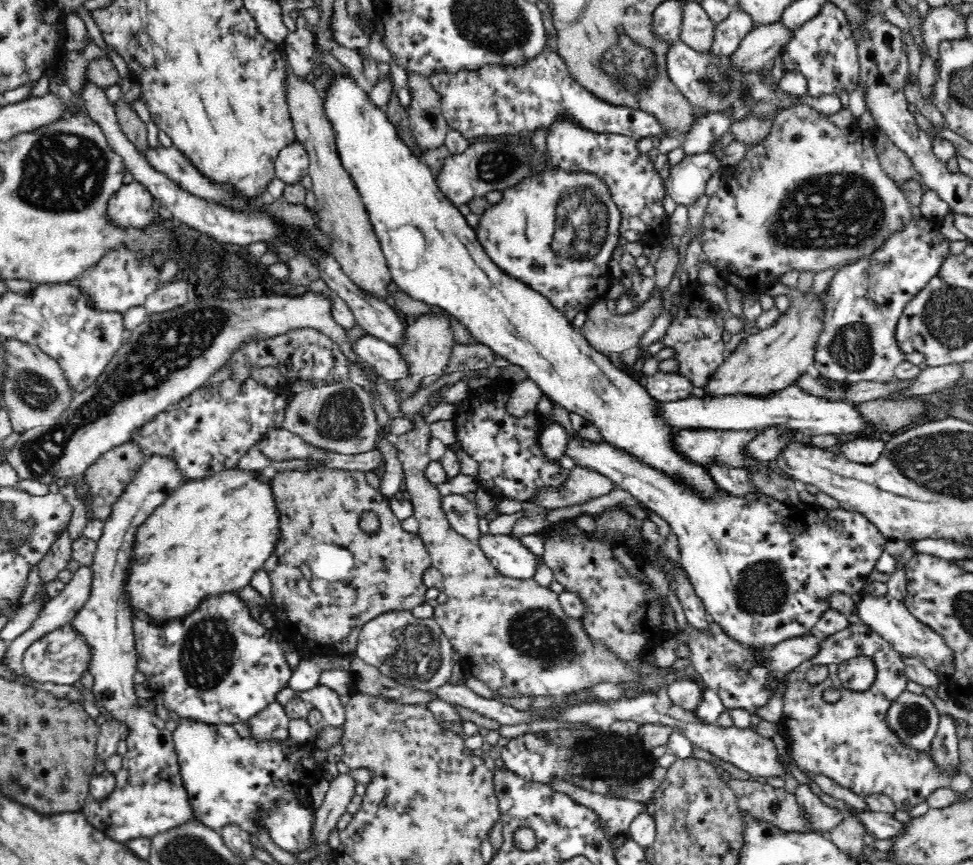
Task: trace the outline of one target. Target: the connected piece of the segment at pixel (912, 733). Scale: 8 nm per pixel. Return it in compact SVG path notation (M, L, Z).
M903 692L889 710L889 723L916 749L932 745L941 719L938 708L926 694Z

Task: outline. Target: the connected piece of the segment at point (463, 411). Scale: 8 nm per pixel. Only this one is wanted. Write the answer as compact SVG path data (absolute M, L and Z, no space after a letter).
M502 384L502 390L493 394L488 401L470 393L458 403L455 414L456 434L463 450L479 465L477 476L480 485L490 491L499 501L503 496L525 503L530 501L535 489L549 485L560 485L568 477L569 470L558 468L538 454L536 438L539 434L536 413L524 418L514 418L504 409L504 400L510 386Z

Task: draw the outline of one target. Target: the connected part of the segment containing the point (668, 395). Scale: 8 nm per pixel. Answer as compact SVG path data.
M658 371L647 375L644 387L655 400L670 402L670 400L688 398L694 392L694 386L692 380L680 372Z

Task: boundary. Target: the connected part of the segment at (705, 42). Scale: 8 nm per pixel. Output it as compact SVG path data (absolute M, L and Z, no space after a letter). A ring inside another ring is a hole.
M686 2L682 5L680 41L700 53L707 53L715 34L715 23L700 2Z

